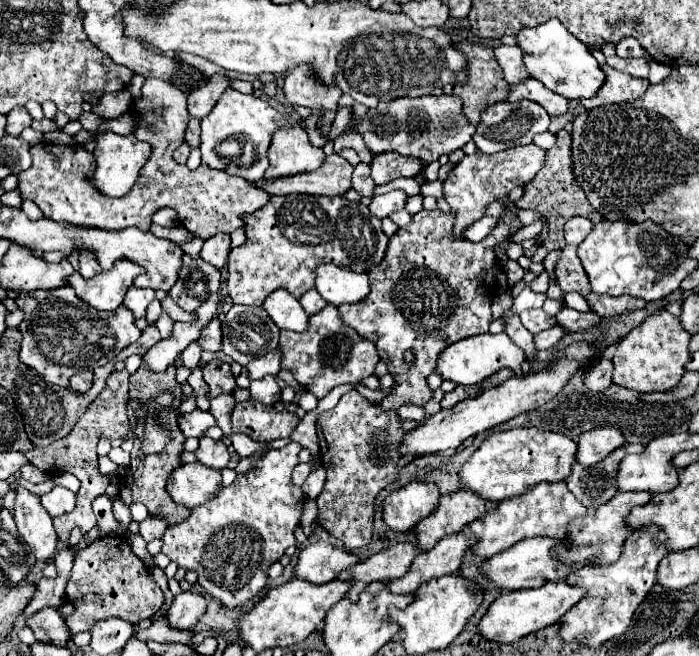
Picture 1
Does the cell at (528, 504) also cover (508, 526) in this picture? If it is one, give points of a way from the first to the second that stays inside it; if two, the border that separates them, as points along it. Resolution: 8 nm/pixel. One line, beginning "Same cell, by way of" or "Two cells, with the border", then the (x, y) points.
Same cell, by way of (511, 513)

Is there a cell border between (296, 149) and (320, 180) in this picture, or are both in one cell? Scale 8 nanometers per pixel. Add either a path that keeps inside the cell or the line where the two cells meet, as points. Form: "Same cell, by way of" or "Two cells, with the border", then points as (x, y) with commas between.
Two cells, with the border (263, 180), (265, 182), (271, 182), (275, 179), (285, 179), (288, 176), (303, 175), (303, 173), (316, 171), (324, 163), (326, 156)

